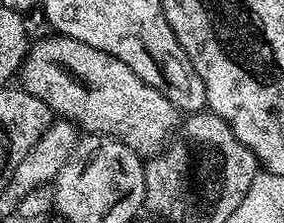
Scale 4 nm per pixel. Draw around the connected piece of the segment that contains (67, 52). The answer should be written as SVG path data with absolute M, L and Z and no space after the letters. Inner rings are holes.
M61 35L49 36L42 37L35 45L33 42L29 46L26 60L20 70L20 78L22 77L21 84L26 92L46 104L51 114L74 122L83 134L99 133L102 136L115 137L139 155L153 154L171 140L170 132L173 129L175 132L180 125L179 110L174 108L173 103L164 94L144 83L144 79L140 79L140 75L136 75L136 71L132 71L128 63L120 63L120 59L88 47L88 43L83 41ZM66 73L70 76L70 81L62 81Z

